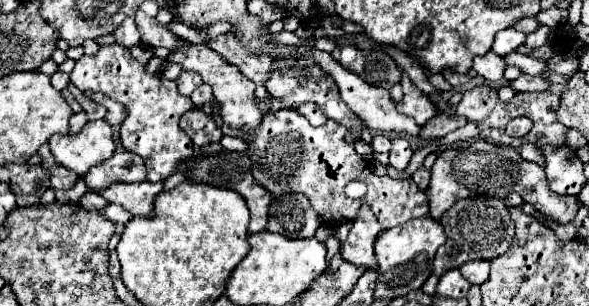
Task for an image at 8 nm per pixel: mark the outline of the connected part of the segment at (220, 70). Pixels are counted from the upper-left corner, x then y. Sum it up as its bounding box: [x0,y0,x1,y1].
[166,41,262,129]

